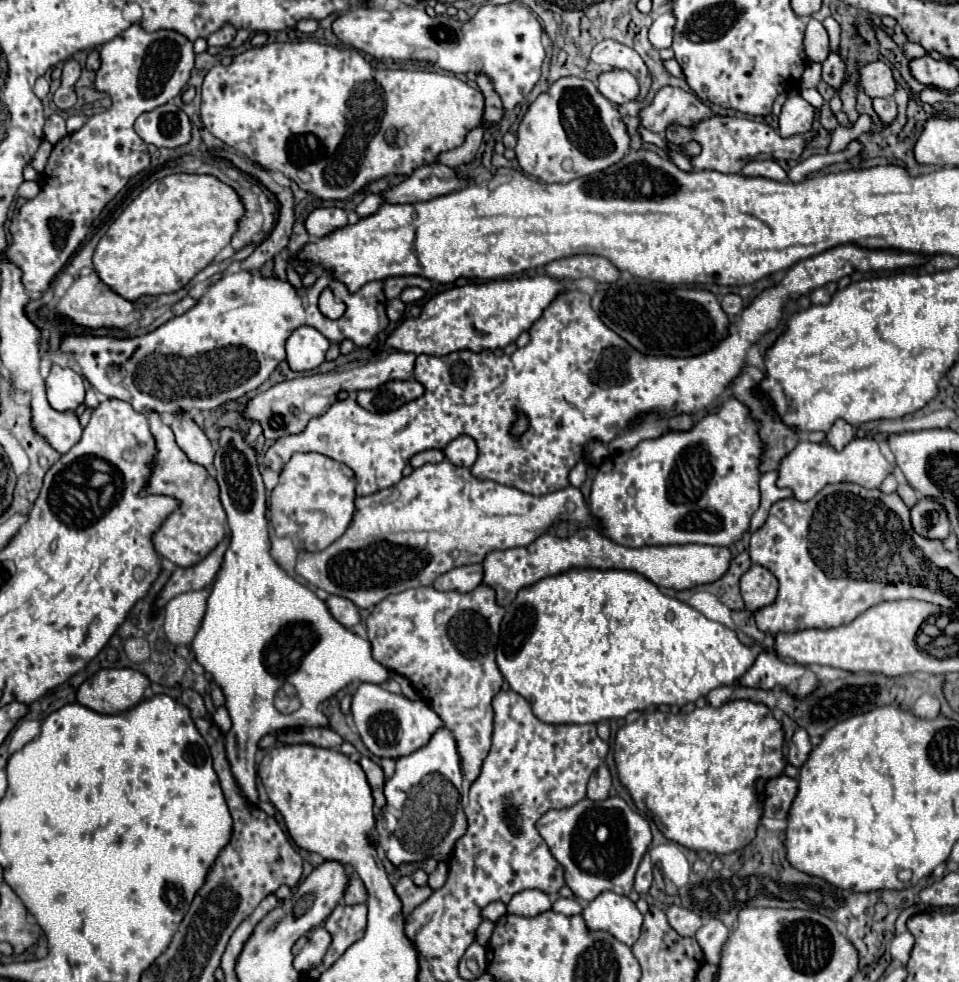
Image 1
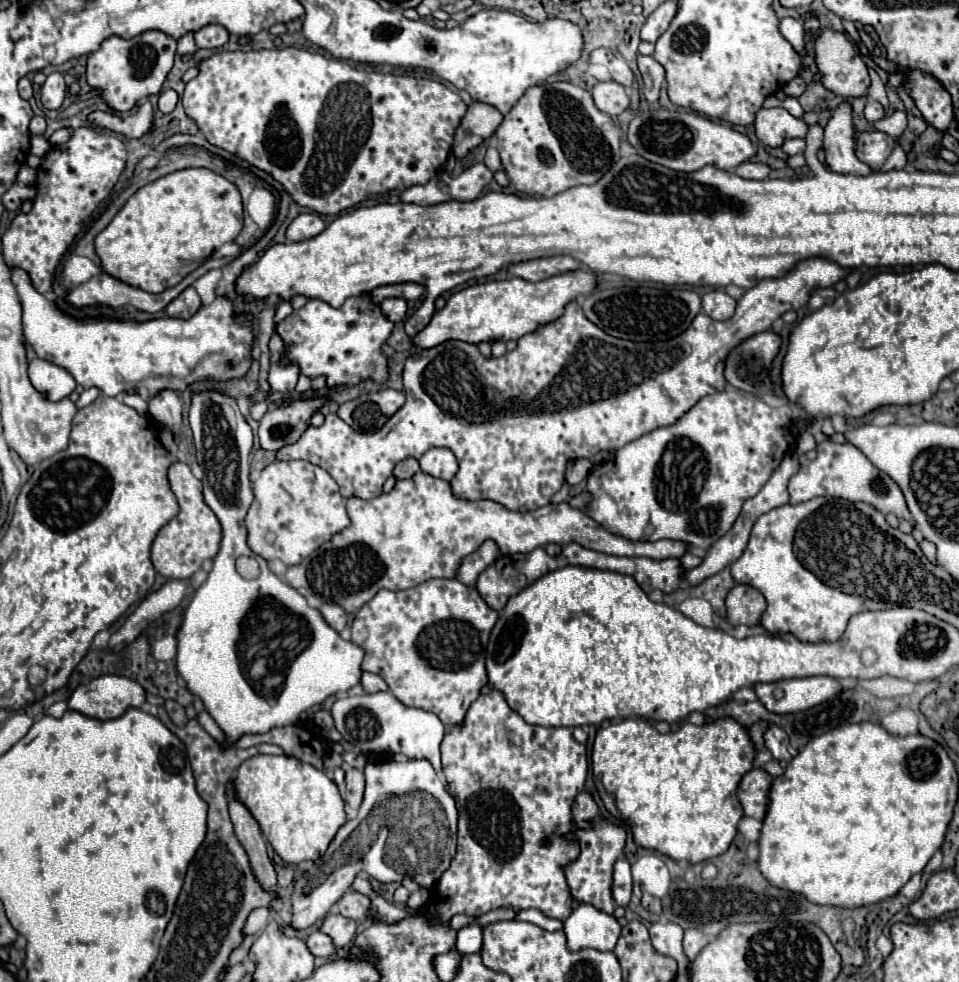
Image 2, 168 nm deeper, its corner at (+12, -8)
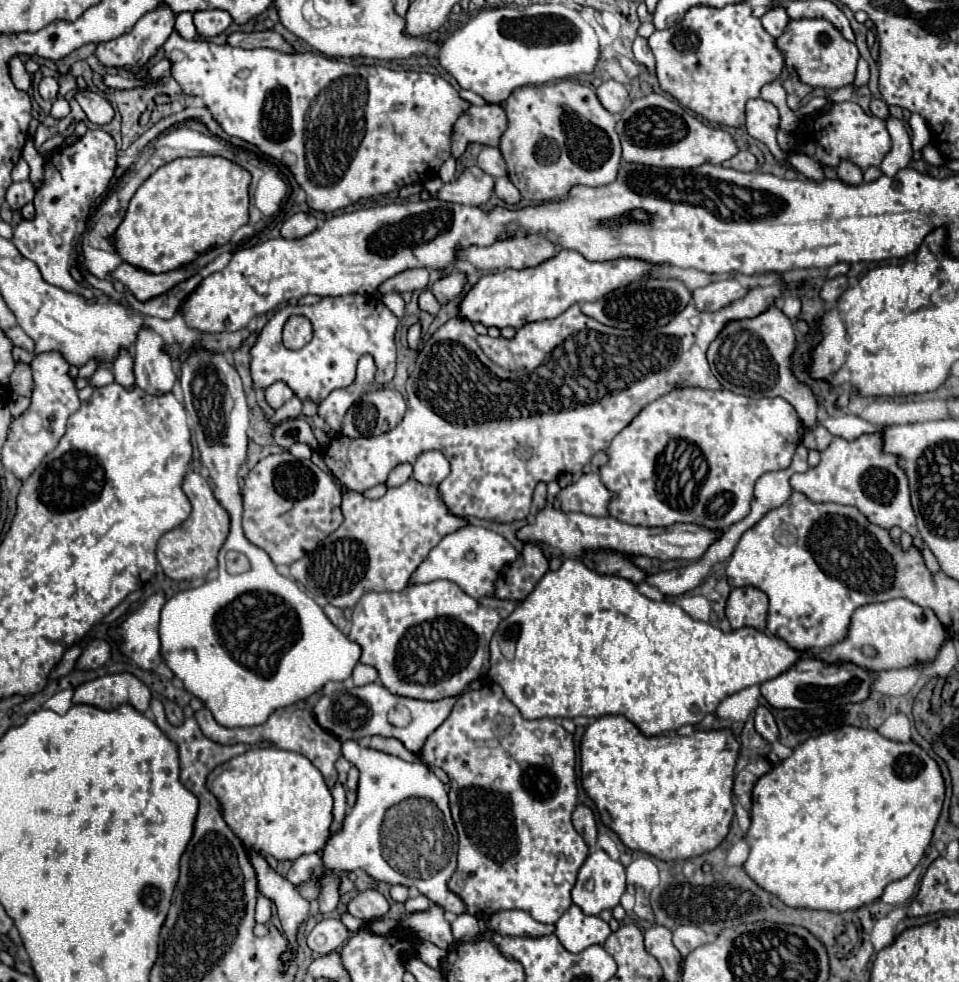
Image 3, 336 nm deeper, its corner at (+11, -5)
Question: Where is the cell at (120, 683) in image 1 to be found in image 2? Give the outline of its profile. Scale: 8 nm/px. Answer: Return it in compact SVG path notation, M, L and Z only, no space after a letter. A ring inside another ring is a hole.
M100 675L72 693L68 709L92 719L116 719L128 707L140 707L144 699L144 689L136 681L120 675Z

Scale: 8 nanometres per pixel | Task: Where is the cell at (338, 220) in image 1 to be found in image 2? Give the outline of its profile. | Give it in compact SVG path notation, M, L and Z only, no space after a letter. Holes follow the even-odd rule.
M306 213L306 215L298 215L288 231L286 231L286 237L288 241L304 241L304 239L312 239L316 235L320 235L324 231L326 223L320 219L320 215L314 215L314 213Z

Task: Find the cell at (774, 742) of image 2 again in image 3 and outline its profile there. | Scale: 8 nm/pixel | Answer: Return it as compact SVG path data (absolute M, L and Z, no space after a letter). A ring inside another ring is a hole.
M757 706L755 710L755 730L769 742L777 740L777 724L773 714L765 706Z

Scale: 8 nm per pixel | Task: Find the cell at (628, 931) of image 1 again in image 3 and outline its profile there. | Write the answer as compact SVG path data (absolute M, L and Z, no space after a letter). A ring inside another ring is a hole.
M569 906L555 922L555 936L569 952L581 952L593 944L603 944L611 934L609 924L599 916L585 916L579 906Z

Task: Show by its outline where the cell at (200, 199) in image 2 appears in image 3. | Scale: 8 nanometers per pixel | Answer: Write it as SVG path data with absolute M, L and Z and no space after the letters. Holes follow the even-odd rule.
M193 156L167 162L151 174L131 198L127 214L113 236L113 244L123 260L133 266L153 274L175 270L177 266L195 260L197 254L227 244L235 230L249 222L249 184L251 174L243 166L221 156Z

